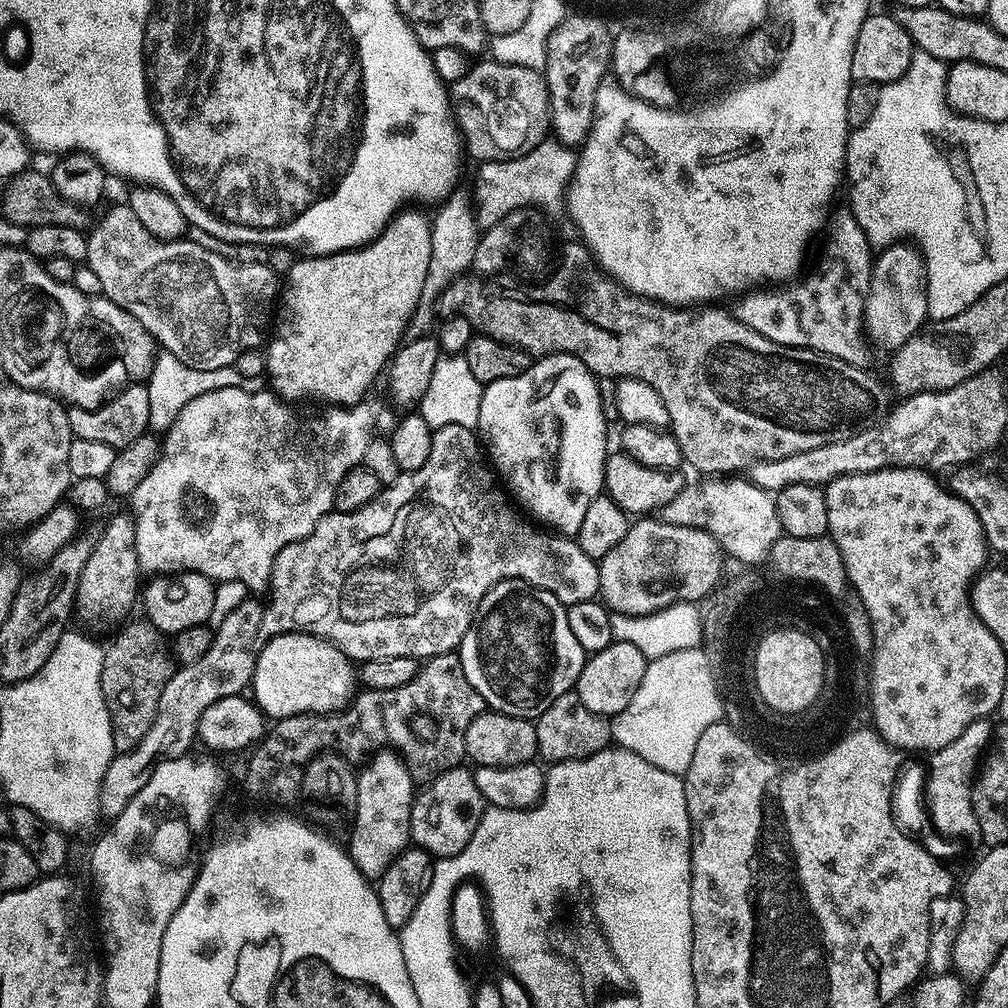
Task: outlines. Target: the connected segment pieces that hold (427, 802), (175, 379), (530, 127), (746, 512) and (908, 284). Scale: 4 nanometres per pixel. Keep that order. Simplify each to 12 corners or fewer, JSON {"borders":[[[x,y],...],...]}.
{"borders":[[[467,767],[417,791],[411,843],[433,857],[470,842],[486,802]],[[155,353],[146,379],[148,427],[167,433],[188,402],[216,390],[263,392],[235,366],[194,370]],[[493,58],[450,84],[463,147],[509,160],[550,132],[543,75]],[[746,478],[679,489],[668,524],[765,563],[782,535],[773,493]],[[915,243],[875,257],[867,333],[901,348],[929,319]]]}

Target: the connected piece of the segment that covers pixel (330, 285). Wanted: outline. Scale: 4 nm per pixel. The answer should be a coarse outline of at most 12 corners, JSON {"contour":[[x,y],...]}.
{"contour":[[432,225],[297,259],[266,344],[282,400],[359,404],[418,306]]}

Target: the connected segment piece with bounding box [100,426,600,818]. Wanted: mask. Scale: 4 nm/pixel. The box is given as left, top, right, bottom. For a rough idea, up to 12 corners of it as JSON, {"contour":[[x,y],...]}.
{"contour":[[466,426],[333,510],[177,667],[100,783],[115,818],[275,636],[353,662],[459,649],[503,580],[599,563],[510,503]]}

